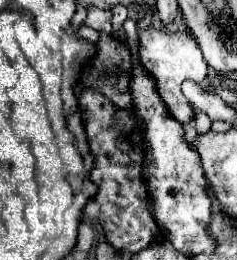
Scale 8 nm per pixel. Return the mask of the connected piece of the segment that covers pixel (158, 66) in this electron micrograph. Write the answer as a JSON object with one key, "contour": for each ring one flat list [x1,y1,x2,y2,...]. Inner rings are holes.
{"contour":[[167,27,139,29,139,61,141,61,143,69,155,79,157,91,159,91,161,99,165,101,167,109,171,111,171,115,179,123,189,123,193,119,195,111,193,111,191,103,185,99,181,85,187,79,193,83,201,83,207,75,207,63,203,61,201,49,197,47,193,35,189,31,171,31]]}

